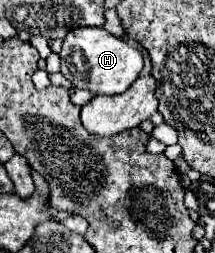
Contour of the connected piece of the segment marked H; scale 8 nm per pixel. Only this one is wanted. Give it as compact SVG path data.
M78 27L66 33L60 55L60 73L76 89L88 89L94 95L124 93L142 71L142 53L124 39L110 35L104 27Z

